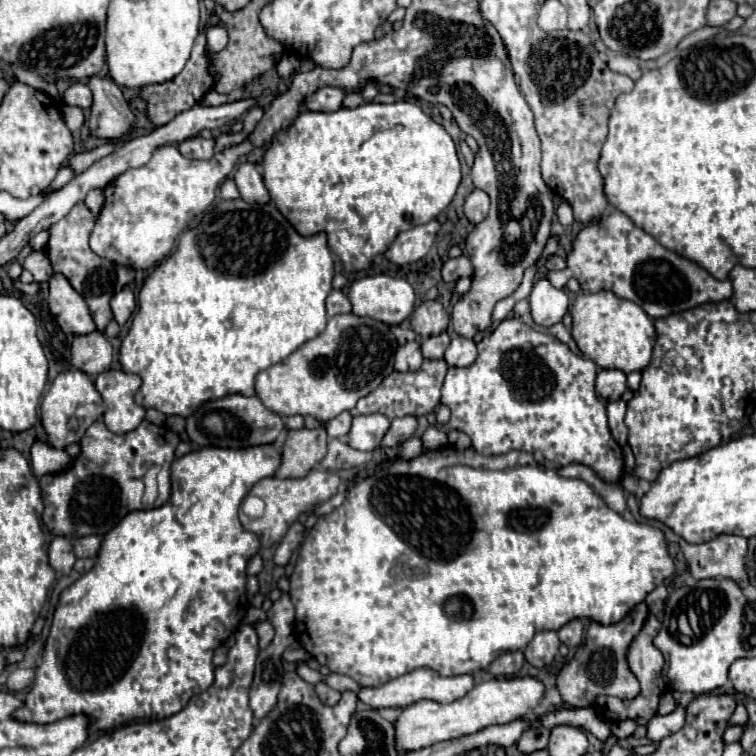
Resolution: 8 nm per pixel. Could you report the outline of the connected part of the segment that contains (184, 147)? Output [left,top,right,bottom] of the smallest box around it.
[177,136,213,160]

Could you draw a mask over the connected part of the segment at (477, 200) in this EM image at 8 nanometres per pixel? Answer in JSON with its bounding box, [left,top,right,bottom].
[465,190,489,224]

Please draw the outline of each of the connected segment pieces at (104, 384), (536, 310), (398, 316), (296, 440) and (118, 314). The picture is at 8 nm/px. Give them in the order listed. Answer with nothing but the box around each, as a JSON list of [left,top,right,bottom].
[[95,370,145,434],[529,280,569,326],[351,274,415,324],[277,430,327,478],[111,286,135,326]]

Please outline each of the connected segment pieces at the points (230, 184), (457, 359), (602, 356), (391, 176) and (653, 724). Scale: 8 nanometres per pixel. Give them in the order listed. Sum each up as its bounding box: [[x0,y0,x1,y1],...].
[[219,178,239,200],[445,336,477,366],[573,290,657,374],[261,100,461,272],[647,704,685,742]]

